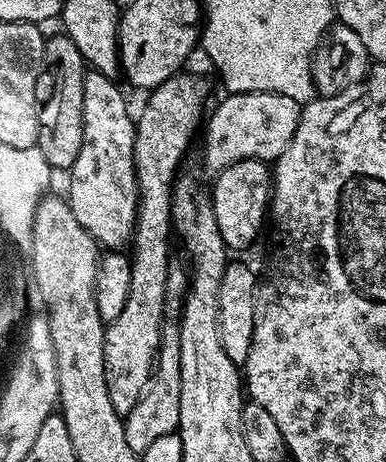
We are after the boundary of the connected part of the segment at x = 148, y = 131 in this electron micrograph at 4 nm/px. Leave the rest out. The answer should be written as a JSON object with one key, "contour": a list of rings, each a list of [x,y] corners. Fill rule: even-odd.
{"contour":[[[187,73],[175,74],[163,81],[157,89],[150,91],[143,112],[136,119],[133,164],[139,185],[139,207],[135,217],[135,233],[129,243],[129,300],[125,300],[121,316],[106,323],[103,332],[105,384],[109,388],[109,400],[113,400],[113,408],[117,408],[121,416],[127,415],[135,407],[147,389],[147,383],[151,381],[153,367],[157,362],[159,339],[163,336],[167,312],[167,267],[172,261],[171,197],[175,179],[180,173],[179,165],[182,164],[191,141],[194,138],[196,141],[197,131],[205,118],[203,105],[207,102],[207,82],[195,74]]]}

